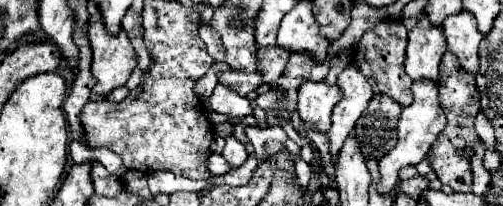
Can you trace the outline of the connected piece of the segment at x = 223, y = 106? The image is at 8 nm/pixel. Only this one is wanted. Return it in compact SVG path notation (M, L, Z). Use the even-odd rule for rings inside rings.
M223 84L215 86L213 94L207 100L207 106L215 112L225 114L229 120L239 120L253 112L253 108L245 96L239 96L237 92L233 92L229 86L223 86Z

